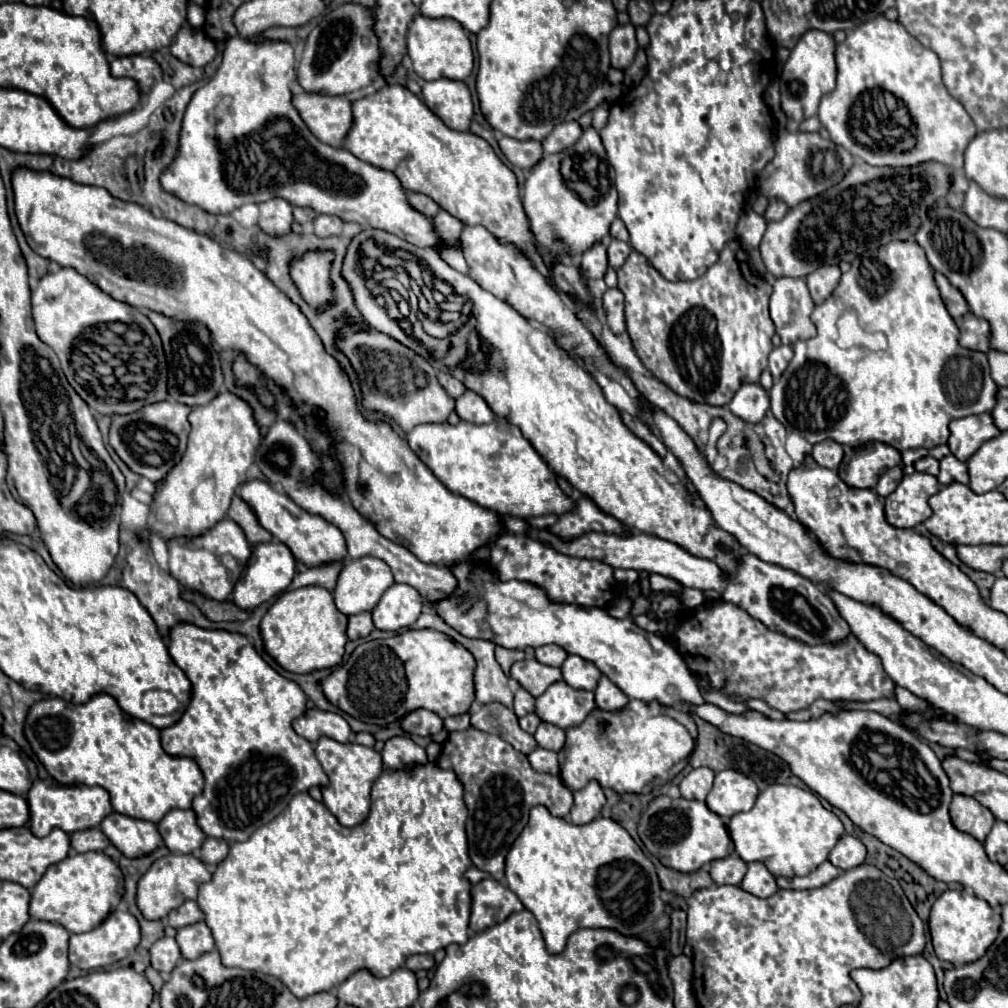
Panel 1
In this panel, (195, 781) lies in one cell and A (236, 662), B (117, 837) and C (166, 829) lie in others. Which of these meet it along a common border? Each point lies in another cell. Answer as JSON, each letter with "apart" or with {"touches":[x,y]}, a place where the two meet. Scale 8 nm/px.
{"A":{"touches":[182,757]},"B":{"touches":[134,818]},"C":{"touches":[171,810]}}

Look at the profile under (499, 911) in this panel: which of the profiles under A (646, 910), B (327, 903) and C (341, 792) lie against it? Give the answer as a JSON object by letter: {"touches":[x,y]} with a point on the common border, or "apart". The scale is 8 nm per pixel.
{"A":{"touches":[515,894]},"B":{"touches":[470,908]},"C":"apart"}

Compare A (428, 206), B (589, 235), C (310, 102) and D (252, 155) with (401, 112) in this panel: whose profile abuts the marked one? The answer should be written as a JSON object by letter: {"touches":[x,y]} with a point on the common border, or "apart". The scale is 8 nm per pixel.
{"A":{"touches":[427,195]},"B":{"touches":[528,219]},"C":{"touches":[351,124]},"D":{"touches":[376,166]}}

